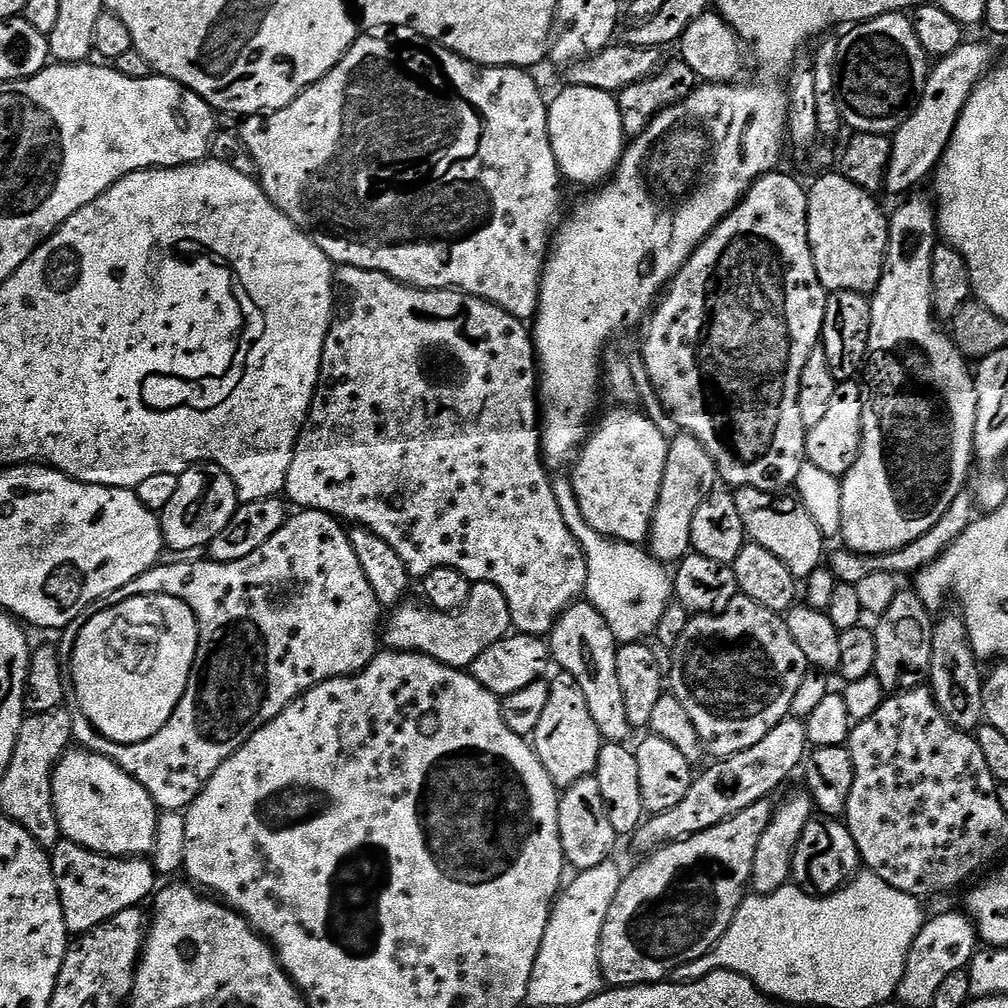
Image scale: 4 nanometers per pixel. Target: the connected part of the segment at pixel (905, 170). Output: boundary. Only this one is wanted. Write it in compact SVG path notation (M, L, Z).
M965 42L958 46L958 50L954 50L948 56L941 56L935 61L934 67L928 73L928 81L918 106L912 111L910 118L906 118L906 122L896 129L891 137L892 153L888 163L888 171L884 174L884 188L887 191L890 190L894 195L903 197L908 194L903 194L903 192L910 191L915 184L920 184L927 176L929 179L933 175L936 165L944 159L944 152L948 149L948 143L954 134L954 126L958 122L958 118L962 114L970 94L976 88L976 83L980 80L980 77L984 75L986 69L993 63L993 60L991 60L992 48L990 45Z

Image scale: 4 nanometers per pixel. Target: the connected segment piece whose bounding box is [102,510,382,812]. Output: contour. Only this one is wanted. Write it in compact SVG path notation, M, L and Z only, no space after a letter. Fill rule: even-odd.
M300 510L295 513L297 516L289 515L283 526L254 554L249 554L233 564L217 564L204 560L192 560L189 564L167 564L161 562L149 572L144 572L138 578L126 582L118 590L114 590L107 596L109 605L126 602L127 599L138 595L170 595L180 599L194 612L197 618L197 625L200 628L200 648L197 650L196 661L193 664L192 673L189 676L189 684L186 686L185 693L182 694L181 701L169 721L148 741L140 744L110 744L105 743L102 751L105 756L112 759L122 770L126 770L139 784L150 794L150 798L156 804L157 809L166 812L179 812L186 810L198 798L200 791L206 786L206 782L226 762L246 741L262 726L266 726L286 706L294 703L303 692L310 691L314 686L318 686L327 680L333 680L339 676L355 676L358 672L363 672L366 665L378 654L376 640L378 644L378 633L382 628L380 615L382 609L370 582L366 582L366 574L362 570L362 565L358 562L358 557L351 545L351 538L346 531L345 525L335 516L329 516L326 512L313 512L311 510Z

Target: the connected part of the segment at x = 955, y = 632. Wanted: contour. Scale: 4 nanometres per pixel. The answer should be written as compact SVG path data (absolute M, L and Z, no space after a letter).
M963 615L944 616L941 620L939 617L932 630L928 684L942 714L946 714L951 724L955 728L961 728L963 732L979 729L984 720L982 690L985 673L980 672L980 667L982 664L972 649L970 634L966 630Z

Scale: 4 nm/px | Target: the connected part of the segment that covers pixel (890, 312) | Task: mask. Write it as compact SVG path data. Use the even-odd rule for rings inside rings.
M905 199L905 200L904 200L904 201L903 201L903 202L900 202L900 203L904 203L904 202L905 202L905 204L900 204L900 205L898 205L898 206L897 206L897 208L896 208L896 213L894 213L894 214L893 214L893 213L891 213L891 216L890 216L890 219L889 219L889 222L888 222L888 249L887 249L887 250L886 250L886 254L885 254L885 255L884 255L884 269L883 269L883 270L882 270L882 278L881 278L881 279L880 279L880 281L879 281L879 282L878 282L878 286L877 286L877 287L876 287L876 291L875 291L875 292L873 292L873 293L871 293L871 296L870 296L870 299L871 299L871 301L872 301L872 313L871 313L871 314L870 314L870 338L869 338L869 339L868 339L868 354L867 354L867 356L865 356L865 358L864 358L864 367L863 367L863 369L862 369L862 387L861 387L861 389L860 389L860 394L861 394L861 418L860 418L860 457L859 457L859 458L858 458L858 459L857 459L857 460L856 460L856 461L855 461L855 462L854 462L854 466L850 466L850 470L849 470L849 471L848 471L848 473L846 473L846 474L845 474L845 476L843 476L843 477L842 477L842 479L841 479L841 480L840 480L840 481L839 481L839 484L838 484L838 536L839 536L839 532L840 532L840 536L841 536L841 538L842 538L842 539L844 539L844 541L842 541L842 544L843 544L843 547L846 547L846 548L849 548L849 549L850 549L850 550L851 550L851 551L852 551L852 552L860 552L860 553L861 553L861 554L863 554L863 555L864 555L864 556L877 556L877 555L878 555L878 554L886 554L886 553L887 553L887 552L893 552L893 551L894 551L894 550L898 550L898 549L899 549L899 548L901 548L901 547L902 547L902 546L906 546L906 545L907 545L907 544L909 544L909 543L910 543L910 542L914 542L914 541L915 541L915 540L917 540L917 539L918 539L918 538L922 538L922 534L926 534L926 530L930 530L930 526L934 526L934 522L938 522L938 518L942 518L942 514L946 514L946 510L950 510L950 502L954 502L954 498L958 498L958 494L959 494L959 493L960 493L960 492L962 492L962 491L965 491L965 488L966 488L966 485L967 485L967 484L964 484L964 483L966 483L966 482L967 482L967 480L968 480L968 471L970 471L970 470L971 470L971 468L972 468L972 464L973 464L973 465L974 465L974 453L973 453L973 451L972 451L972 442L973 442L973 436L974 436L974 422L975 422L975 421L976 421L976 382L975 382L975 379L974 379L974 372L973 372L973 369L971 369L971 370L970 370L970 369L968 369L968 367L970 367L970 364L969 364L969 361L968 361L968 360L967 360L967 359L966 359L966 357L965 357L965 356L963 356L963 354L962 354L962 353L961 353L961 352L959 352L959 351L958 351L958 350L957 350L957 348L956 348L956 344L955 344L955 343L954 343L954 341L953 341L953 340L952 340L952 337L951 337L951 335L949 335L949 333L948 333L948 332L947 332L947 331L944 331L944 332L939 332L939 330L938 330L938 329L936 329L936 324L937 324L937 325L938 325L938 317L937 317L937 315L936 315L936 313L935 313L935 312L933 312L933 310L932 310L932 255L933 255L933 254L934 254L934 250L935 250L935 249L936 249L936 245L937 245L937 243L938 243L938 229L937 229L937 227L936 227L936 210L935 210L935 207L933 207L933 205L932 205L932 204L931 204L931 203L929 203L929 204L927 204L927 202L926 202L926 201L924 201L924 200L908 200L908 201L907 201L907 200L908 200L908 199Z

